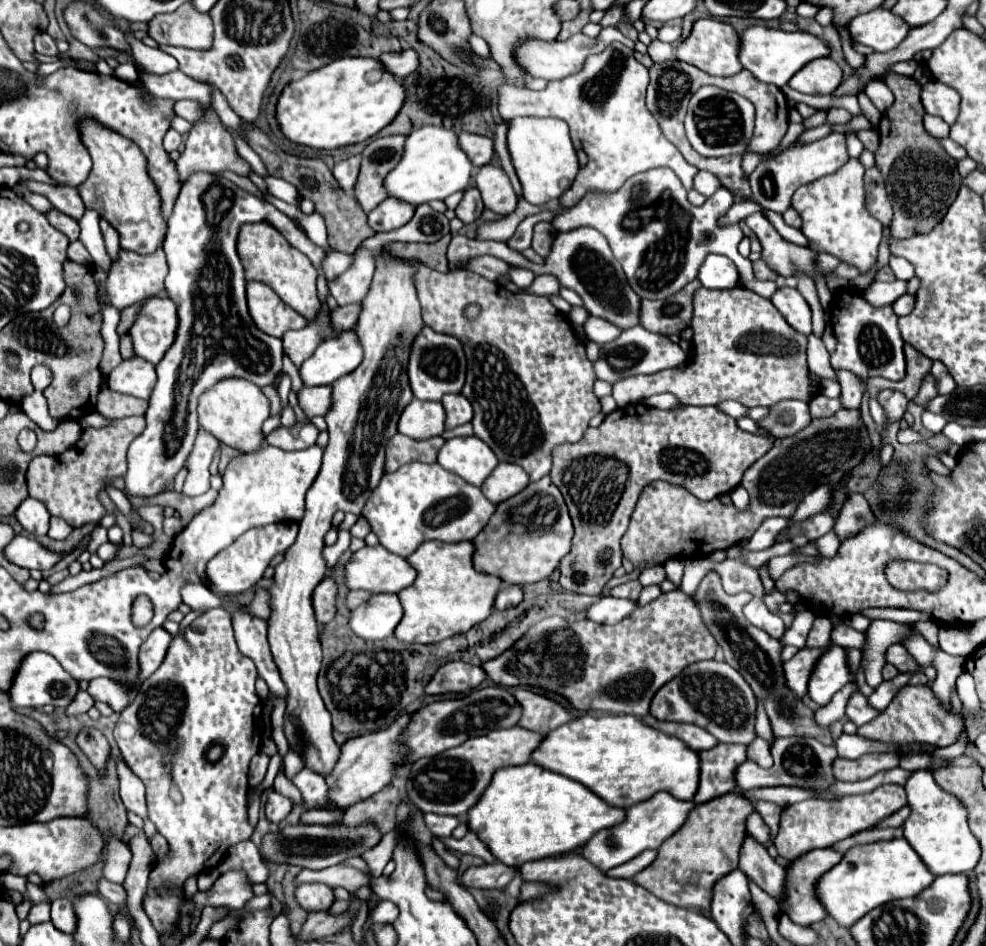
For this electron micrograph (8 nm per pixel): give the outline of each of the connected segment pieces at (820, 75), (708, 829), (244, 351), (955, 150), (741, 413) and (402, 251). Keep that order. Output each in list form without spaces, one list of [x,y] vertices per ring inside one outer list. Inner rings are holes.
[[[830,57],[816,59],[792,77],[788,83],[792,89],[808,95],[830,95],[842,81],[842,69]]]
[[[728,793],[704,805],[696,805],[682,829],[664,841],[654,863],[638,873],[634,883],[646,887],[666,903],[698,911],[708,909],[714,883],[738,867],[738,853],[746,837],[746,819],[752,809],[752,801],[746,801],[740,793]]]
[[[194,173],[188,177],[176,197],[164,241],[164,253],[170,267],[166,291],[178,307],[180,327],[174,345],[156,367],[158,383],[146,411],[146,429],[128,447],[128,473],[124,477],[126,499],[152,497],[164,493],[166,487],[174,483],[176,473],[184,467],[192,451],[198,431],[196,405],[206,389],[226,377],[244,377],[258,387],[266,387],[274,385],[276,377],[282,373],[282,341],[260,333],[250,319],[244,269],[236,253],[240,225],[264,219],[272,223],[292,247],[312,259],[318,272],[318,298],[326,302],[327,281],[320,271],[324,249],[314,245],[290,217],[224,177],[212,173]]]
[[[940,139],[940,143],[942,143],[942,147],[948,151],[950,157],[954,157],[954,159],[964,159],[964,157],[968,157],[966,149],[962,149],[960,145],[956,145],[952,139]]]
[[[724,401],[720,405],[716,405],[718,409],[722,409],[722,413],[732,415],[732,417],[746,417],[746,407],[736,403],[736,401]]]
[[[450,235],[442,237],[436,243],[388,243],[386,249],[400,257],[408,259],[418,259],[430,269],[436,271],[448,271],[448,261],[446,261],[446,247],[450,243]]]

